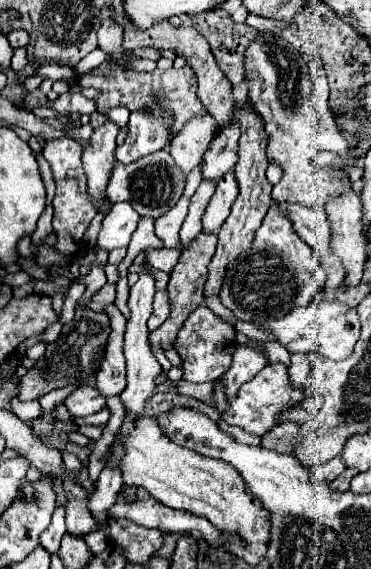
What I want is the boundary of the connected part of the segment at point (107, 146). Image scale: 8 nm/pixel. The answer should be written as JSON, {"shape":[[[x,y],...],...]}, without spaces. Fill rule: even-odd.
{"shape":[[[106,121],[98,129],[94,129],[84,153],[82,165],[88,179],[88,197],[98,213],[110,213],[110,199],[108,199],[108,183],[112,177],[112,169],[116,165],[116,135],[118,127],[112,121]]]}

